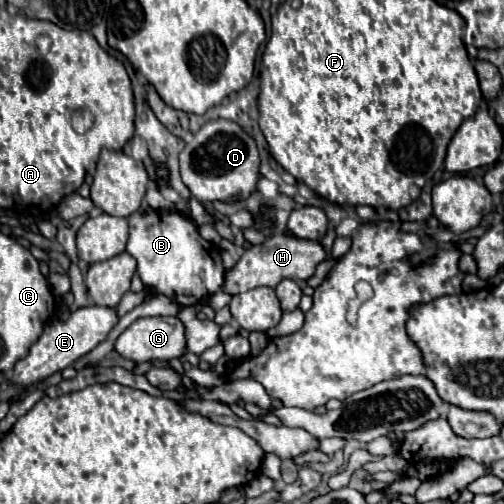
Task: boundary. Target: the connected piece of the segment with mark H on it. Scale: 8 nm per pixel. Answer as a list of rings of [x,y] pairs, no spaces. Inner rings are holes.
[[[273,234],[259,246],[251,246],[249,250],[243,252],[239,262],[235,264],[233,270],[225,274],[225,284],[223,290],[229,294],[239,294],[251,288],[259,286],[269,286],[275,288],[281,280],[309,280],[315,274],[315,268],[325,262],[329,256],[321,242],[309,242],[301,238],[293,238],[291,234]]]

